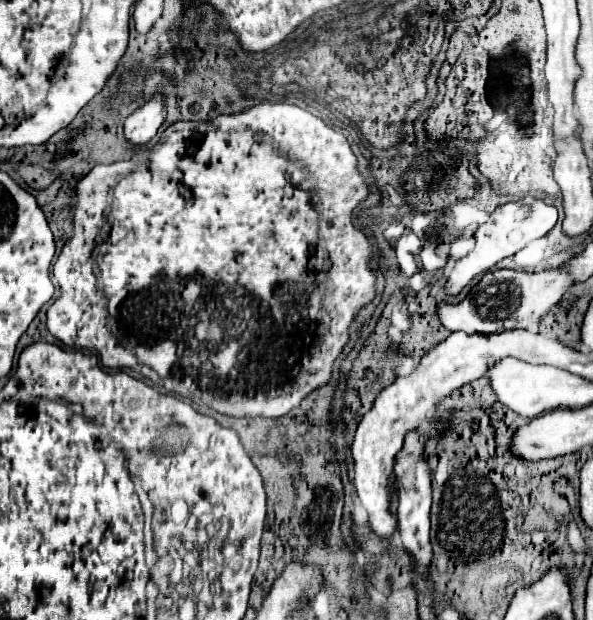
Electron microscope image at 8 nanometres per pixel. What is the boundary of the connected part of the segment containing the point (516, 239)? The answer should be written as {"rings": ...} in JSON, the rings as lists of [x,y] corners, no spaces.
{"rings":[[[524,195],[520,199],[514,201],[508,201],[504,205],[498,205],[486,223],[482,223],[476,231],[474,231],[474,239],[476,239],[476,245],[474,249],[456,261],[448,281],[446,281],[446,291],[452,293],[452,295],[458,295],[464,285],[468,285],[474,277],[482,275],[486,269],[494,267],[498,261],[502,261],[504,257],[510,257],[514,253],[518,253],[518,249],[526,247],[530,241],[546,235],[554,225],[556,225],[556,207],[554,205],[548,205],[542,197],[534,197],[534,195]]]}

